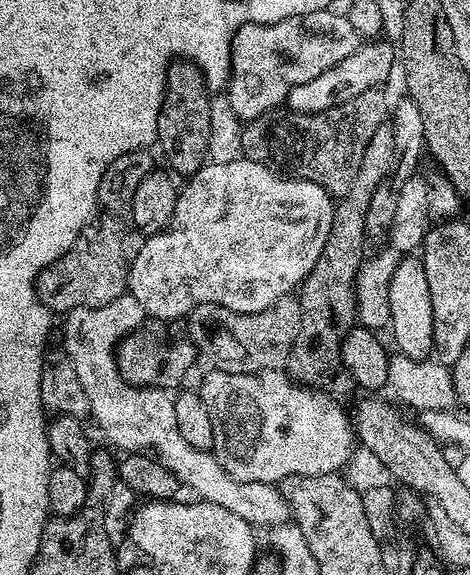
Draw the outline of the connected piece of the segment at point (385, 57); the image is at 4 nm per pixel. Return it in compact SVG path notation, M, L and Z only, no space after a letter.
M374 39L369 43L359 44L348 59L340 59L328 71L316 75L316 79L308 79L308 83L300 83L292 87L292 91L286 96L285 108L292 113L315 113L316 111L328 111L338 104L346 103L355 95L363 94L376 87L385 86L390 72L396 69L396 49L386 42L386 39Z

